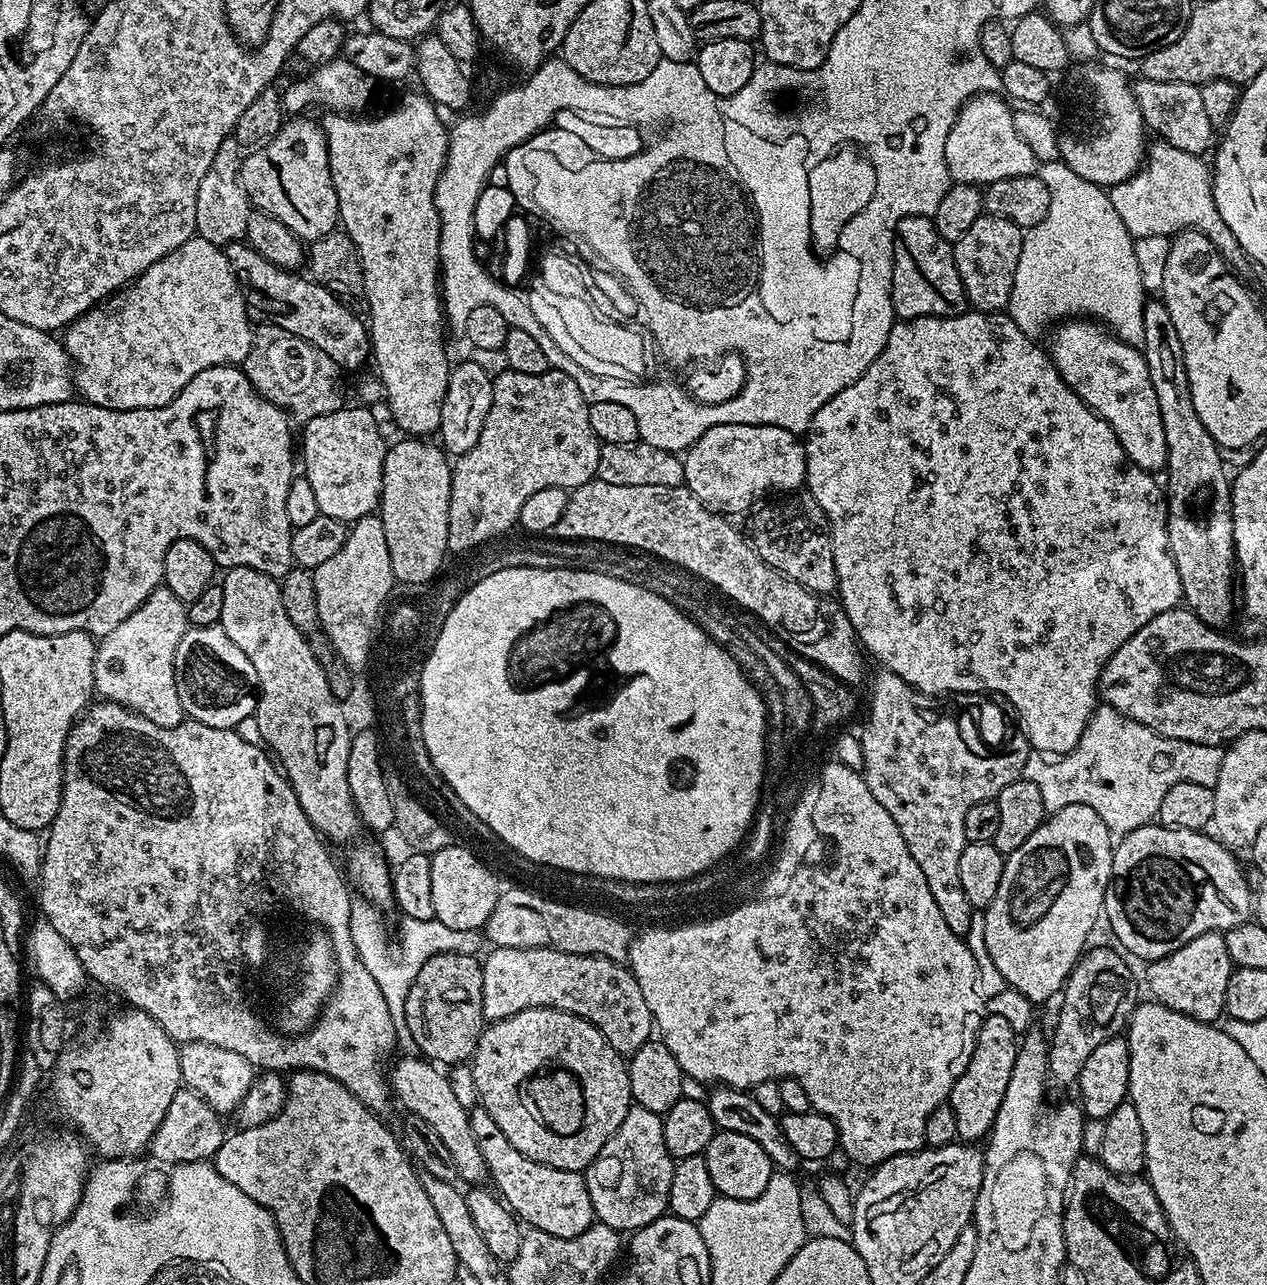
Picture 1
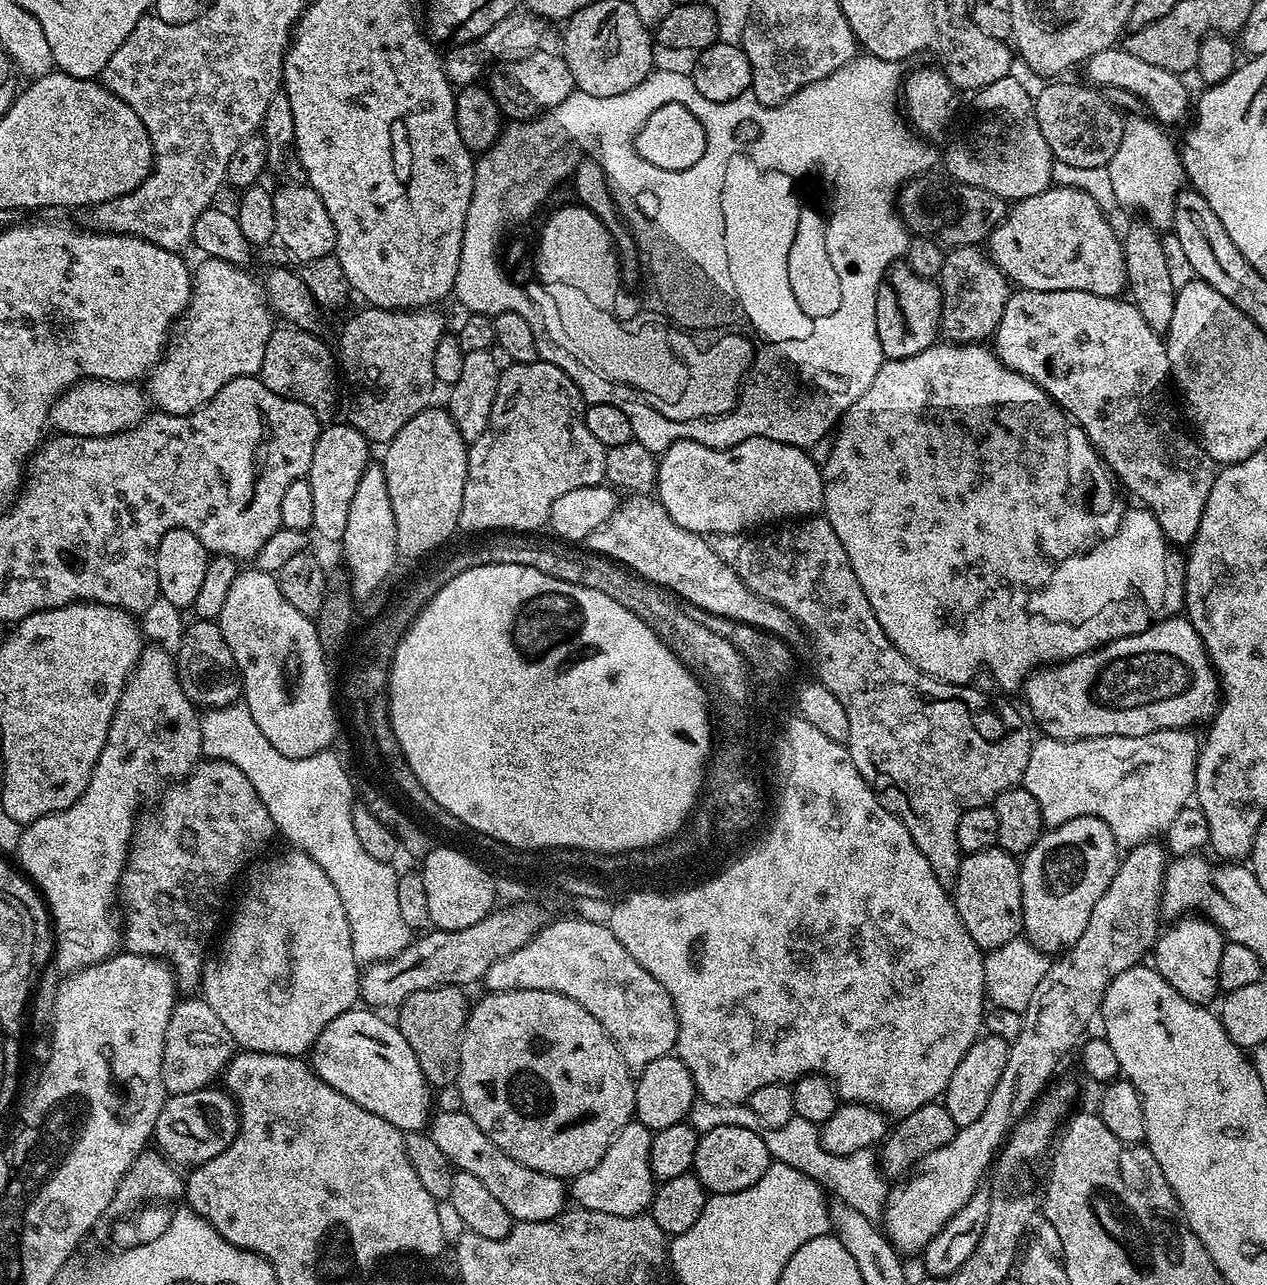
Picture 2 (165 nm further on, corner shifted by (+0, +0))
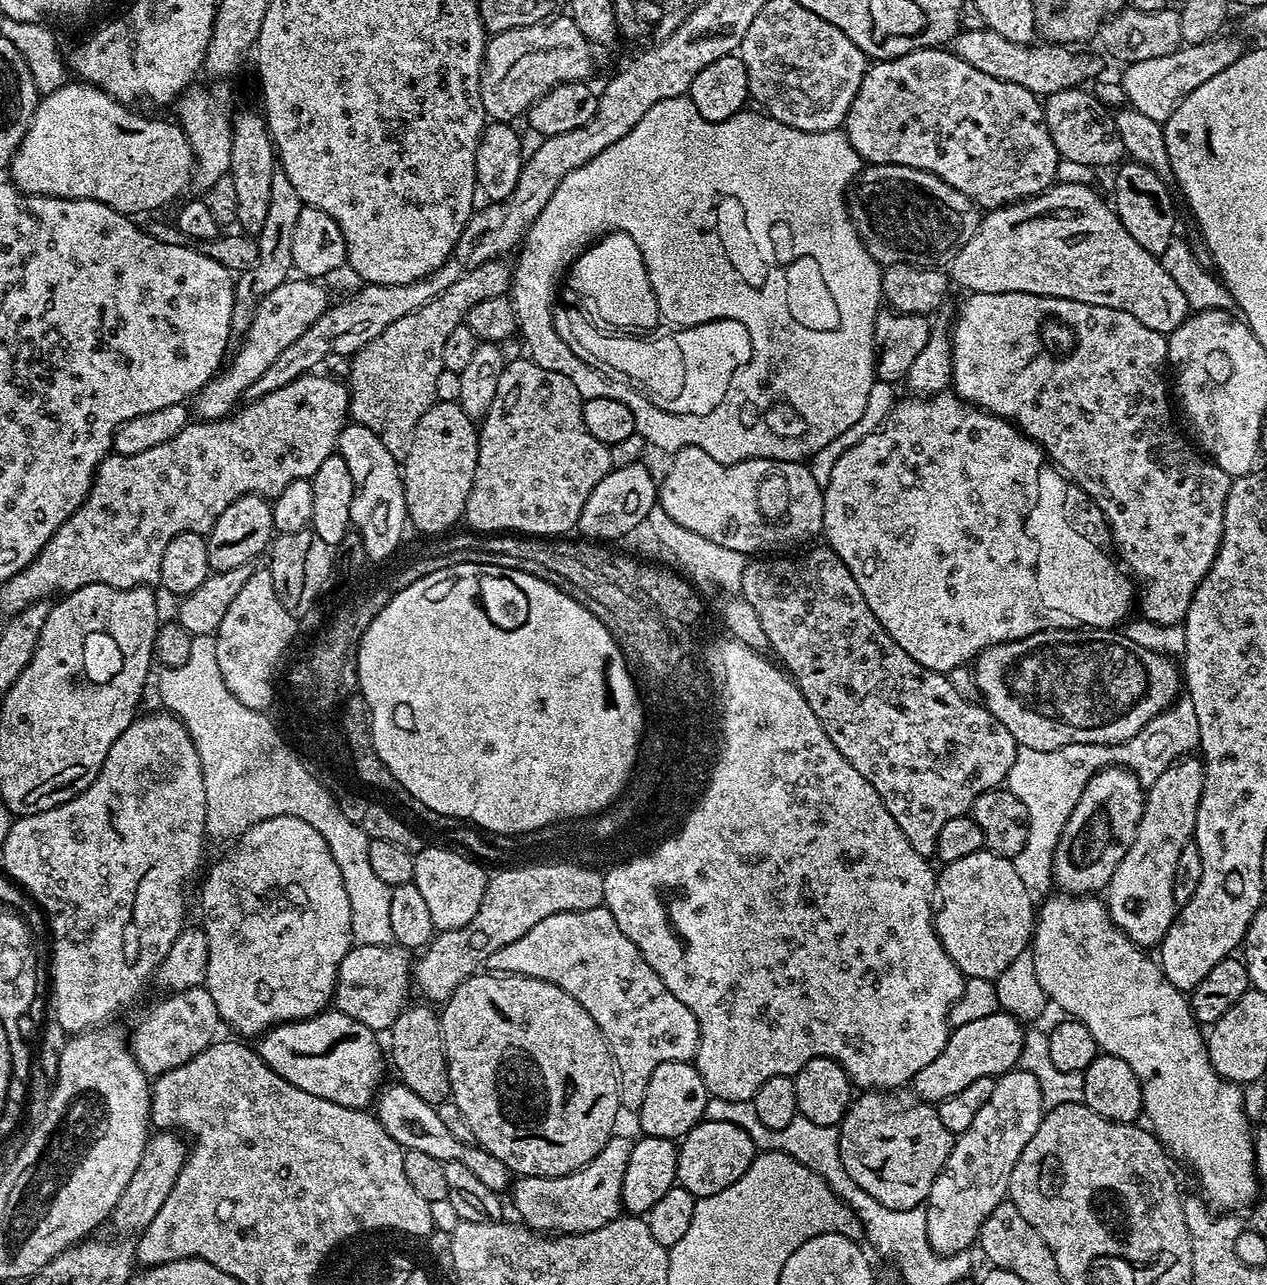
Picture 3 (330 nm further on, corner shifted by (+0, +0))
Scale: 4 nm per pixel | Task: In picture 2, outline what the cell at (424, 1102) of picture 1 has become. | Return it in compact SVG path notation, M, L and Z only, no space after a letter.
M354 1006L349 1012L338 1014L310 1049L310 1063L334 1090L346 1094L350 1102L358 1102L362 1110L386 1118L390 1126L401 1132L422 1132L429 1127L434 1096L410 1042L402 1038L399 1027L383 1020L379 1011L368 1006Z

